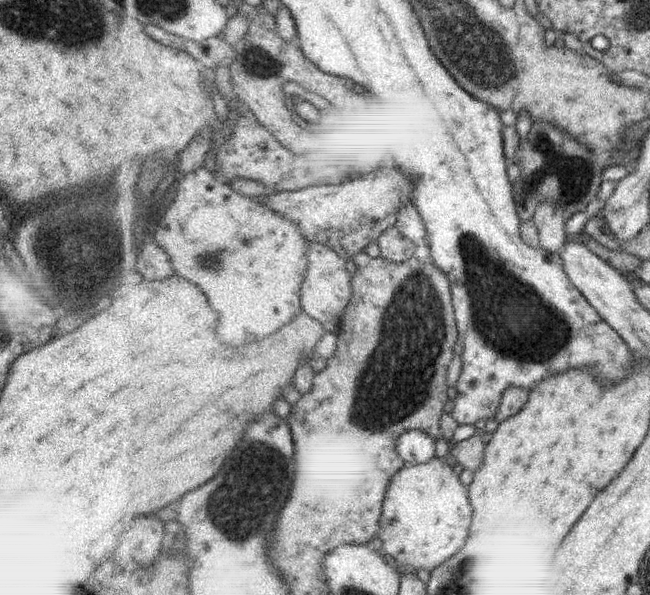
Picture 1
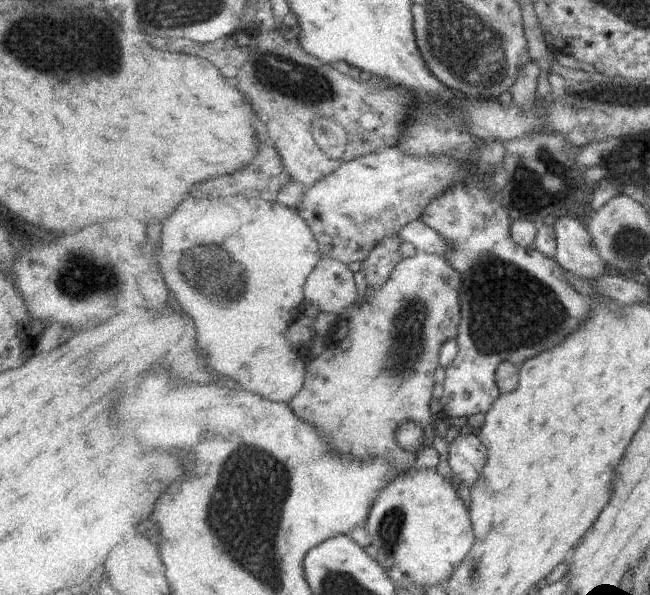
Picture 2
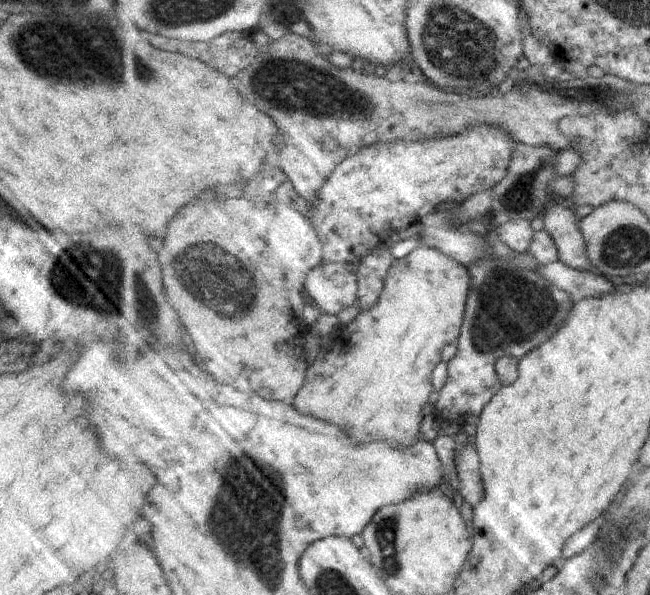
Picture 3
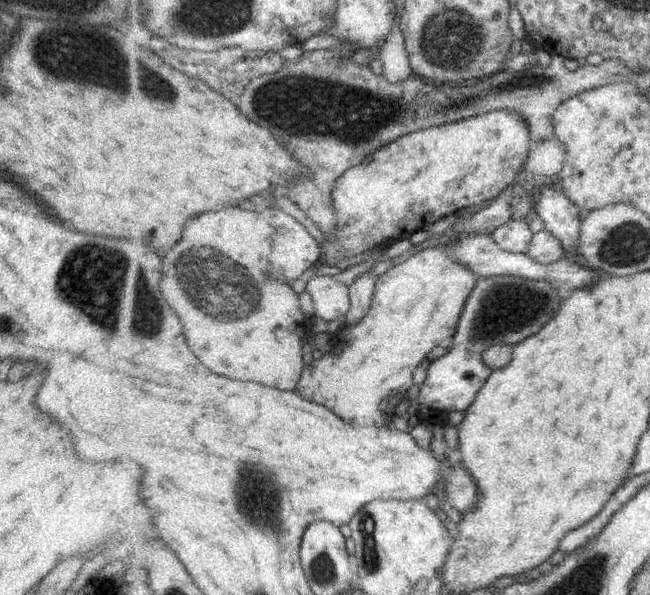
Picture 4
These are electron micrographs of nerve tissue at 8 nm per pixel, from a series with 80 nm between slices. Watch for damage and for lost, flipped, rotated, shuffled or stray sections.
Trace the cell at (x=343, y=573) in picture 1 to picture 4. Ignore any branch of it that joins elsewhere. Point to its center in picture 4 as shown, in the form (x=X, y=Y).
(x=324, y=557)

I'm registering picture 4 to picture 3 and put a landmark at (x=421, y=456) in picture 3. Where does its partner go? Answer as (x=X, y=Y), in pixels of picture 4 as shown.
(x=402, y=450)

